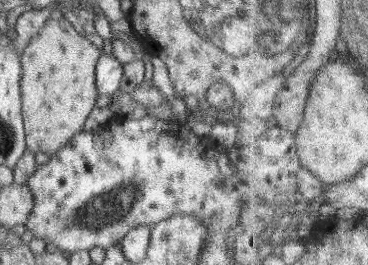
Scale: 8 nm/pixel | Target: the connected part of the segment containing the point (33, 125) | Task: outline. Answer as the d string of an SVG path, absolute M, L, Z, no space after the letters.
M49 19L44 27L30 39L21 54L21 110L25 130L26 147L33 153L46 152L55 155L81 133L85 120L89 118L98 98L96 66L101 56L99 48L89 39L79 34L65 19Z

